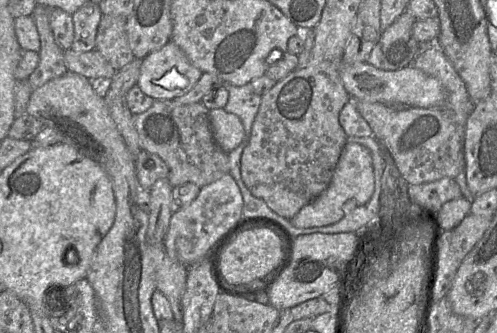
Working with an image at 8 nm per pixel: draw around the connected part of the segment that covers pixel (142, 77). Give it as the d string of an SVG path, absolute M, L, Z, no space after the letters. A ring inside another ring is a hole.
M170 40L143 59L136 85L155 100L172 100L189 92L202 73Z

